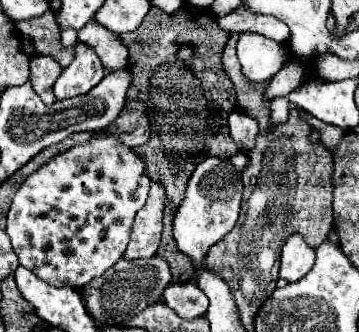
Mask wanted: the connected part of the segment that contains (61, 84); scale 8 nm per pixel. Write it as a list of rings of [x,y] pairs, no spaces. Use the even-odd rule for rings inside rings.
[[[78,42],[74,62],[64,68],[58,82],[54,84],[56,100],[66,100],[74,96],[88,94],[104,78],[104,66],[98,60],[96,52],[88,44]]]

